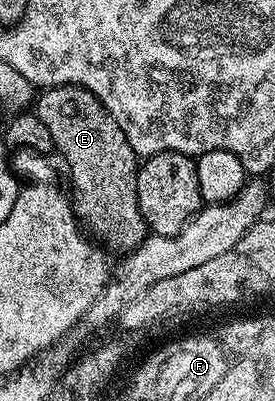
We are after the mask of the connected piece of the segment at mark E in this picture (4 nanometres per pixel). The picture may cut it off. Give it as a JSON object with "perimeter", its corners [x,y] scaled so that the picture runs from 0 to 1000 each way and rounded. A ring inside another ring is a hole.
{"perimeter":[[[258,207],[164,219],[135,239],[131,284],[145,292],[145,302],[160,302],[160,312],[175,312],[175,332],[189,332],[196,377],[225,384],[240,394],[244,411],[255,414],[247,494],[287,559],[375,618],[404,628],[407,623],[429,626],[425,631],[487,626],[527,601],[538,569],[502,499],[509,392],[480,372],[480,362],[465,362],[465,342],[451,342],[451,322],[436,322],[400,274],[335,229]]]}

